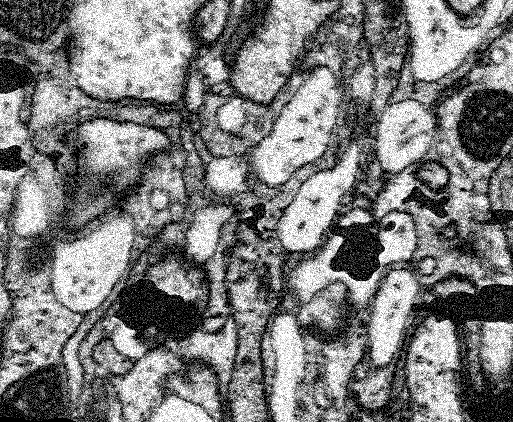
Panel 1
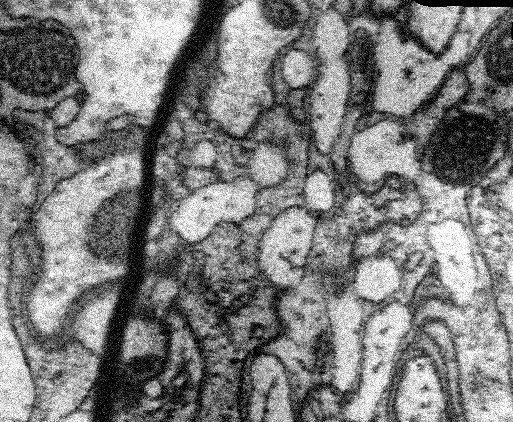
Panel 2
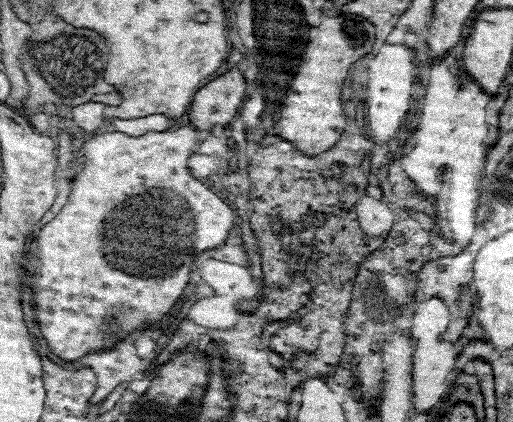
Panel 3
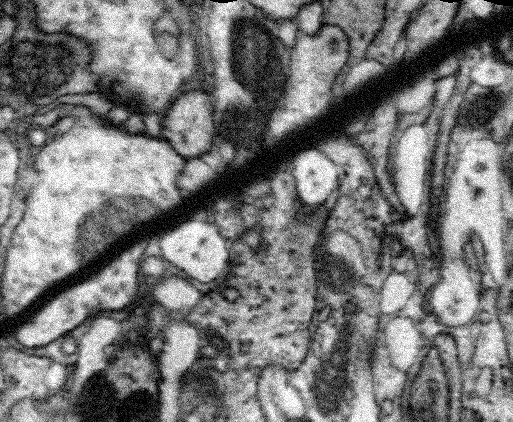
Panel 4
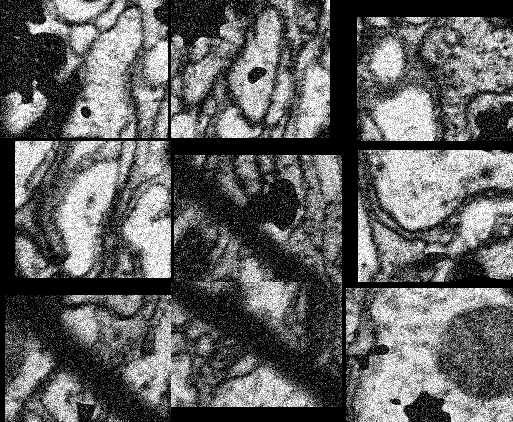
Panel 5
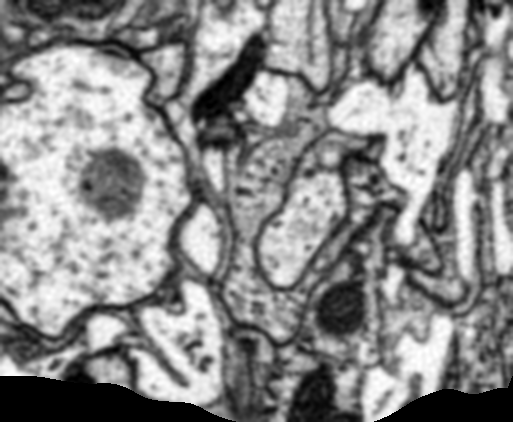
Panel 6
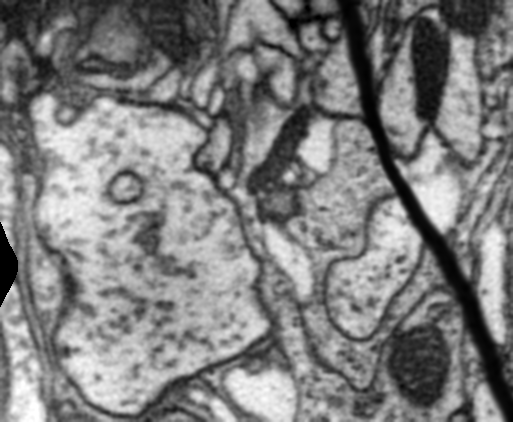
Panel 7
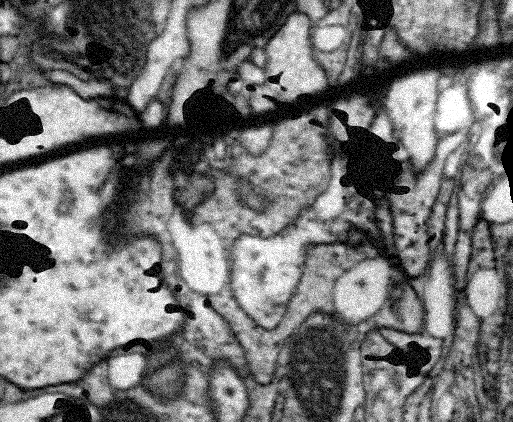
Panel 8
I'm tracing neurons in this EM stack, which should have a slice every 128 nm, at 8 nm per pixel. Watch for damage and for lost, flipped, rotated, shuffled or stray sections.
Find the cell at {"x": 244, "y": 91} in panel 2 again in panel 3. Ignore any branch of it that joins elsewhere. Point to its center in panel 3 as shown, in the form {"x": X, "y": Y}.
{"x": 312, "y": 117}

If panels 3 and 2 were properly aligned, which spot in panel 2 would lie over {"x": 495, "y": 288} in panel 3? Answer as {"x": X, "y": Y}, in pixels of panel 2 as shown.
{"x": 450, "y": 265}

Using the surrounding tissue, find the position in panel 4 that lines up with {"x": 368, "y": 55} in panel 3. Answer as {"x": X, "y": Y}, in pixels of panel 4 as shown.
{"x": 344, "y": 72}

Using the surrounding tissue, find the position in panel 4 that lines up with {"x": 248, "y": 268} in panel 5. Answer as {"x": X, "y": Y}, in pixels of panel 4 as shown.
{"x": 388, "y": 410}

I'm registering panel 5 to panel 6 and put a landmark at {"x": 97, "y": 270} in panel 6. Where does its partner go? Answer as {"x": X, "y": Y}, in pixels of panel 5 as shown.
{"x": 484, "y": 167}

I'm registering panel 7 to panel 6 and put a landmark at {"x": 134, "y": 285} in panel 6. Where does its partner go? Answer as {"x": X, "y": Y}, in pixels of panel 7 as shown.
{"x": 200, "y": 345}

